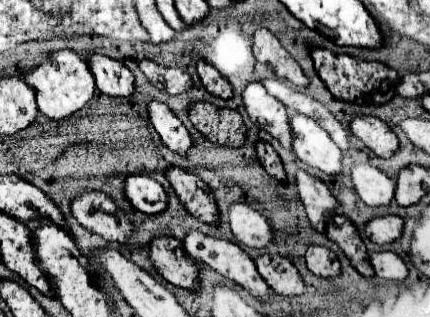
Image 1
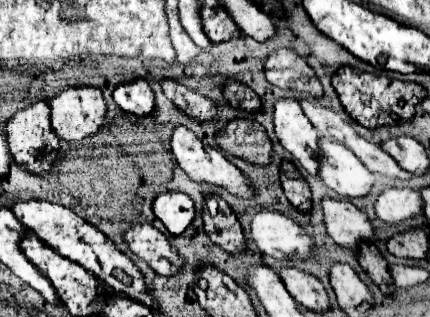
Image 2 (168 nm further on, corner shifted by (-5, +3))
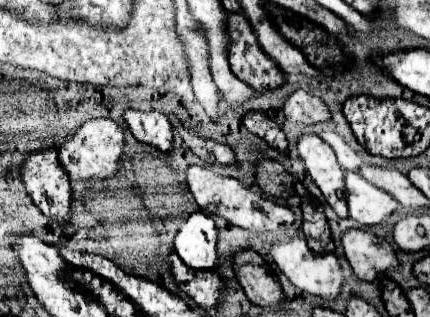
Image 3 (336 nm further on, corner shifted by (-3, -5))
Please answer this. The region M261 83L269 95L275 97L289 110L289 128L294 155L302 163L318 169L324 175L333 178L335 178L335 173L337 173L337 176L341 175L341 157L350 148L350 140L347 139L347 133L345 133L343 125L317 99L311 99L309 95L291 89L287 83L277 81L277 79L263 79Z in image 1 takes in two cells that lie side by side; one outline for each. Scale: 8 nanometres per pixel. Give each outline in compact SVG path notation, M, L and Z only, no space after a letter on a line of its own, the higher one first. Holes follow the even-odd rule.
M263 79L261 83L267 93L283 103L286 109L312 117L320 123L320 127L327 130L327 134L340 147L342 153L349 150L350 140L347 139L347 133L345 133L343 125L317 99L311 99L309 95L299 93L299 91L291 89L287 83L277 81L277 79Z
M288 112L292 152L307 166L335 178L341 175L343 155L339 146L312 117Z

